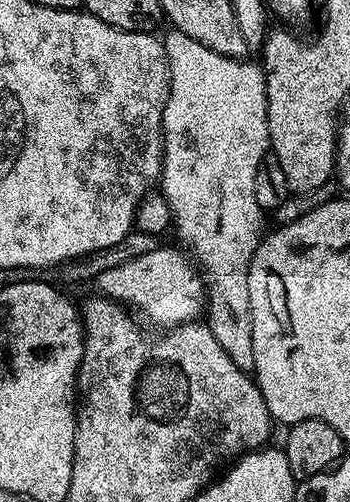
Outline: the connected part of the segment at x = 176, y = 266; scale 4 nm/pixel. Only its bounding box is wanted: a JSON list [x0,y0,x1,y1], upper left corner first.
[93,246,205,330]

